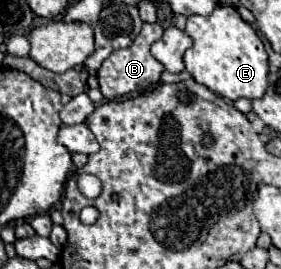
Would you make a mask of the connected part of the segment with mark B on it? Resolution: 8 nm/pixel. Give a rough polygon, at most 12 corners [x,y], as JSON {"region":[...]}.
{"region":[[143,23],[125,49],[97,71],[105,99],[145,91],[165,67],[149,47],[161,25]]}

